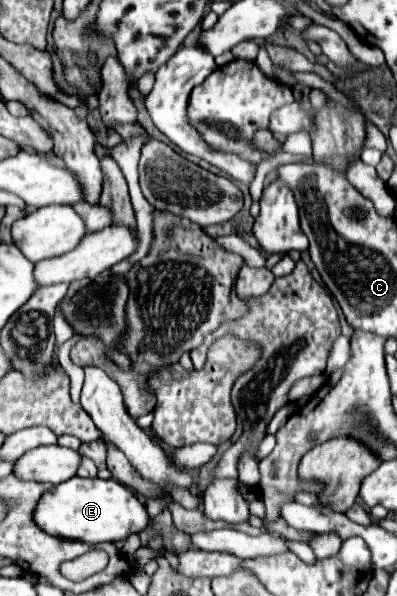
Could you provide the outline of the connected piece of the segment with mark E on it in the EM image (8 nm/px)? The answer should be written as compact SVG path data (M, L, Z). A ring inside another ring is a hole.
M73 476L47 490L33 510L33 520L43 532L49 532L51 536L87 544L119 542L131 534L139 534L149 524L147 510L131 488L119 484L117 480L79 476Z

